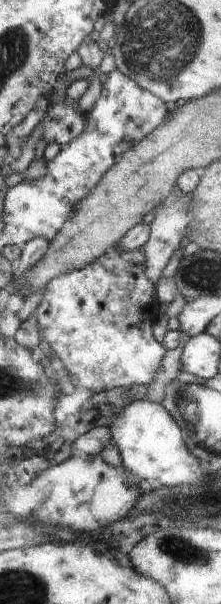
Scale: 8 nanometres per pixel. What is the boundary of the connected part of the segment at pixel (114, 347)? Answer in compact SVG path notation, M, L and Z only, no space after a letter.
M109 249L93 264L54 277L45 287L44 295L33 313L38 321L42 339L53 349L64 363L66 373L71 373L74 383L85 387L93 394L121 386L146 386L157 377L165 349L151 333L153 321L159 315L159 305L155 299L156 289L146 278L146 258L141 250Z

